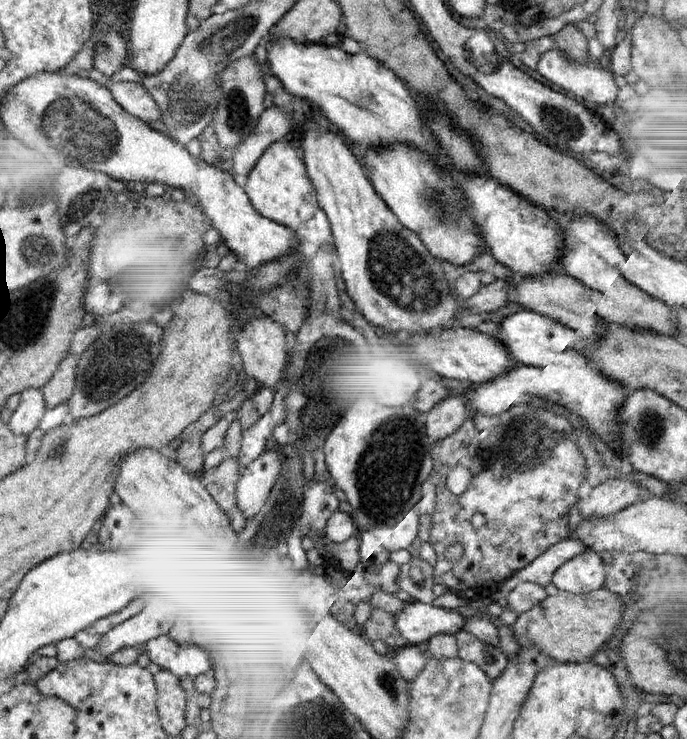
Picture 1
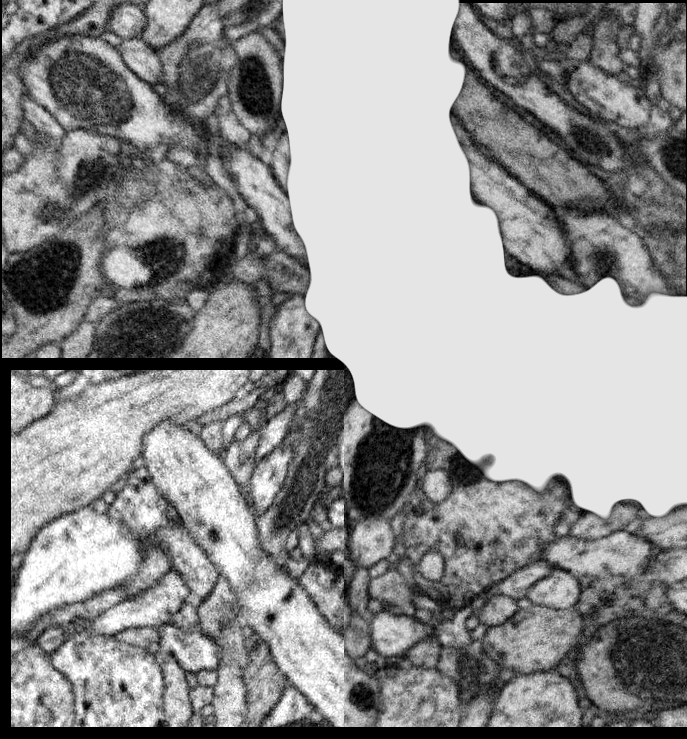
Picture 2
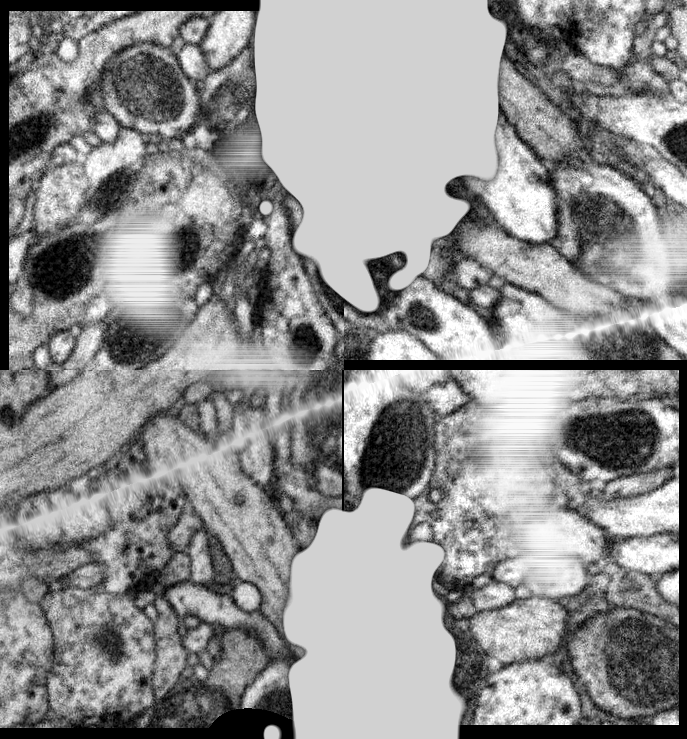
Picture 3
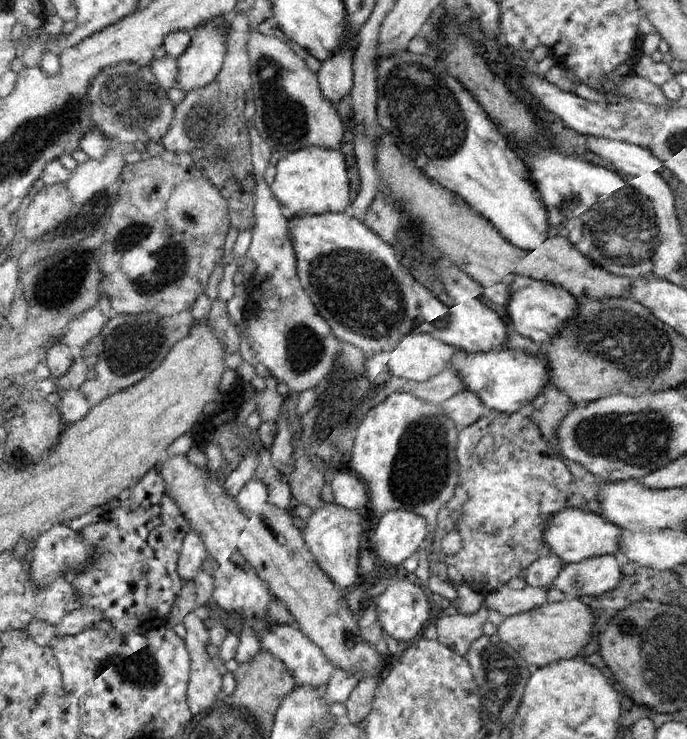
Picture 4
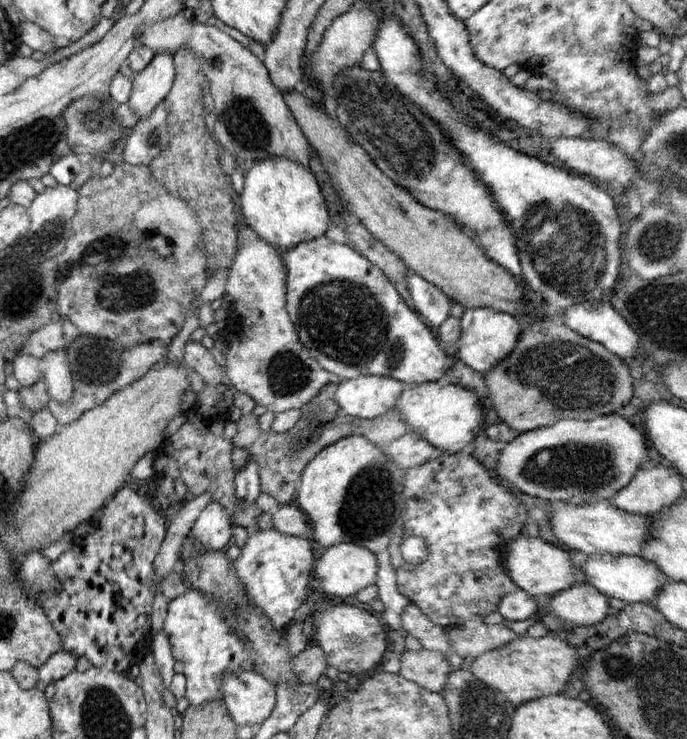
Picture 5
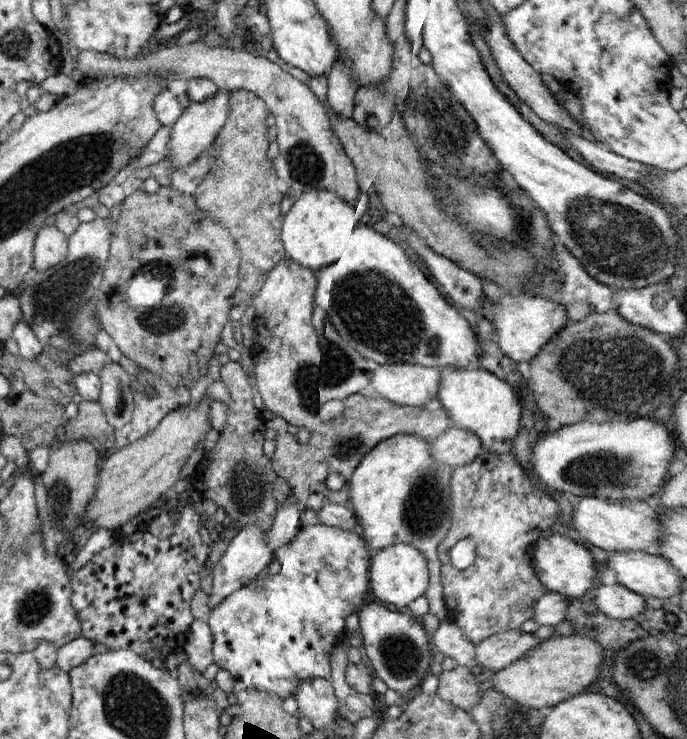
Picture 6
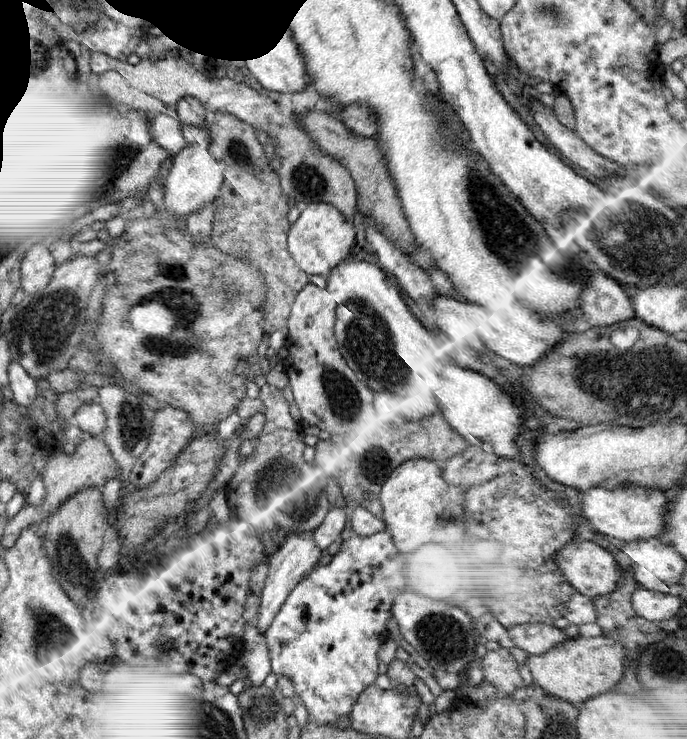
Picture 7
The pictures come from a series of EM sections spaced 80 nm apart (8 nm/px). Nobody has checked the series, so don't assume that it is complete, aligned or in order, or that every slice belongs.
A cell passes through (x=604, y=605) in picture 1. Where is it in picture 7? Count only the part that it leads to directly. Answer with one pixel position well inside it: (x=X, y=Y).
(x=580, y=669)

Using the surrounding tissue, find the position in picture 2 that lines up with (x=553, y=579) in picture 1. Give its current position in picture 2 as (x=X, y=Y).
(x=530, y=594)

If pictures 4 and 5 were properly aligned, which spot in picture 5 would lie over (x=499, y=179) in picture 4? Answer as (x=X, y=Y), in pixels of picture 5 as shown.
(x=476, y=197)

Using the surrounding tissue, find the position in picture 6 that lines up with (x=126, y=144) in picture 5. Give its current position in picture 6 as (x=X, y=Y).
(x=176, y=169)

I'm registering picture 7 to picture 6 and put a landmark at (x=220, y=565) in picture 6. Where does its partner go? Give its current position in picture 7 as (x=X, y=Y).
(x=276, y=570)

